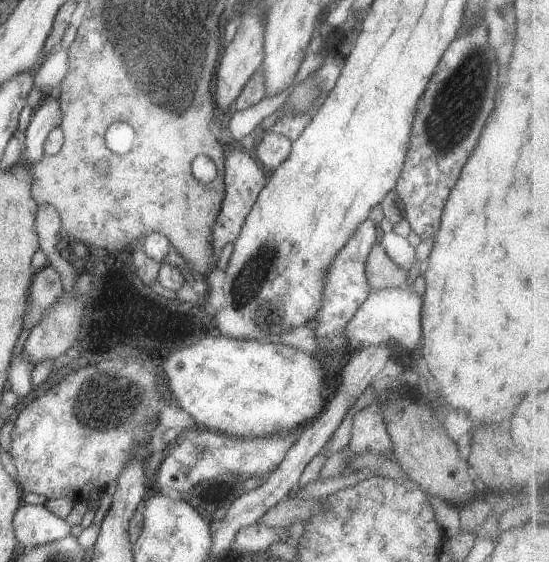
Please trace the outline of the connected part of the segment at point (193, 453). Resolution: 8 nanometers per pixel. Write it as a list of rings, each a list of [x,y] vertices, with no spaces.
[[[305,423],[301,425],[302,428],[295,428],[291,432],[279,432],[262,439],[242,438],[203,428],[200,428],[198,433],[194,428],[192,439],[181,436],[168,449],[168,456],[156,471],[154,483],[165,493],[174,490],[186,496],[186,491],[190,491],[190,487],[200,483],[211,483],[225,473],[236,473],[240,477],[248,475],[250,478],[266,478],[280,466],[288,451],[298,442],[300,431],[305,427]]]

